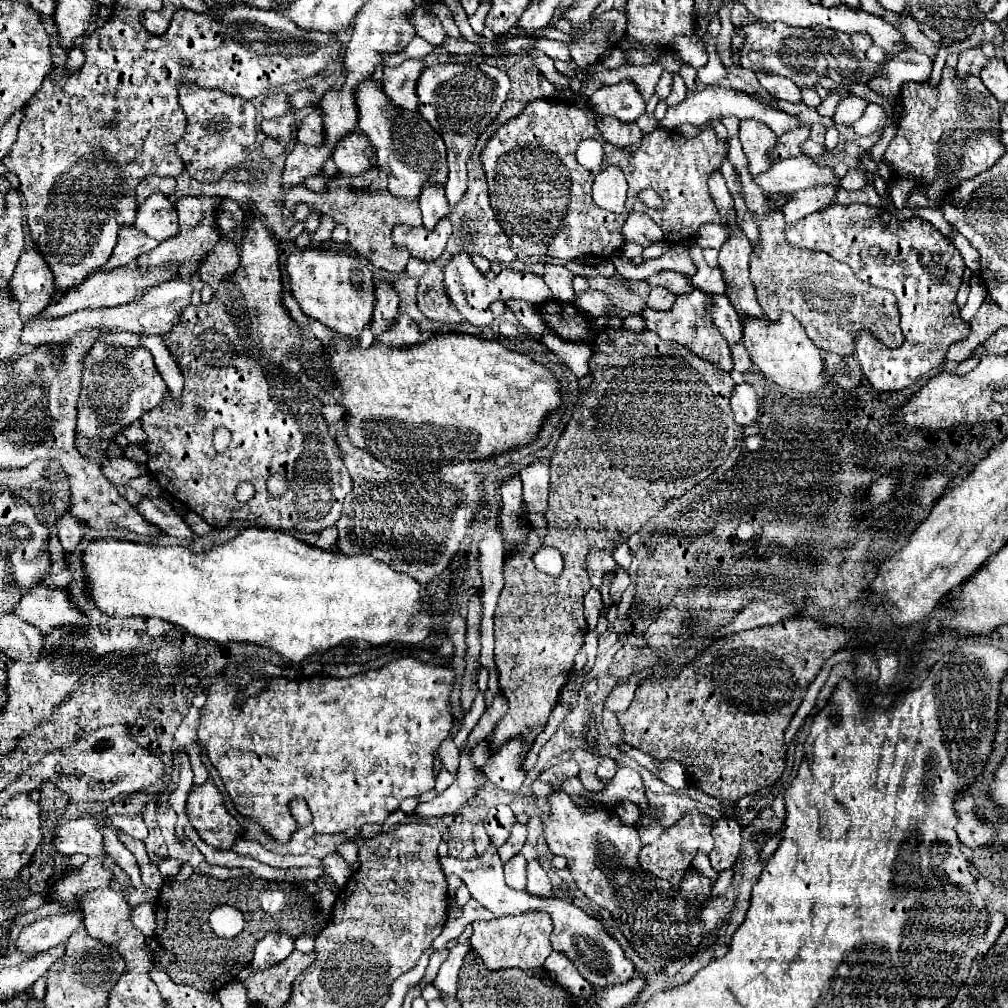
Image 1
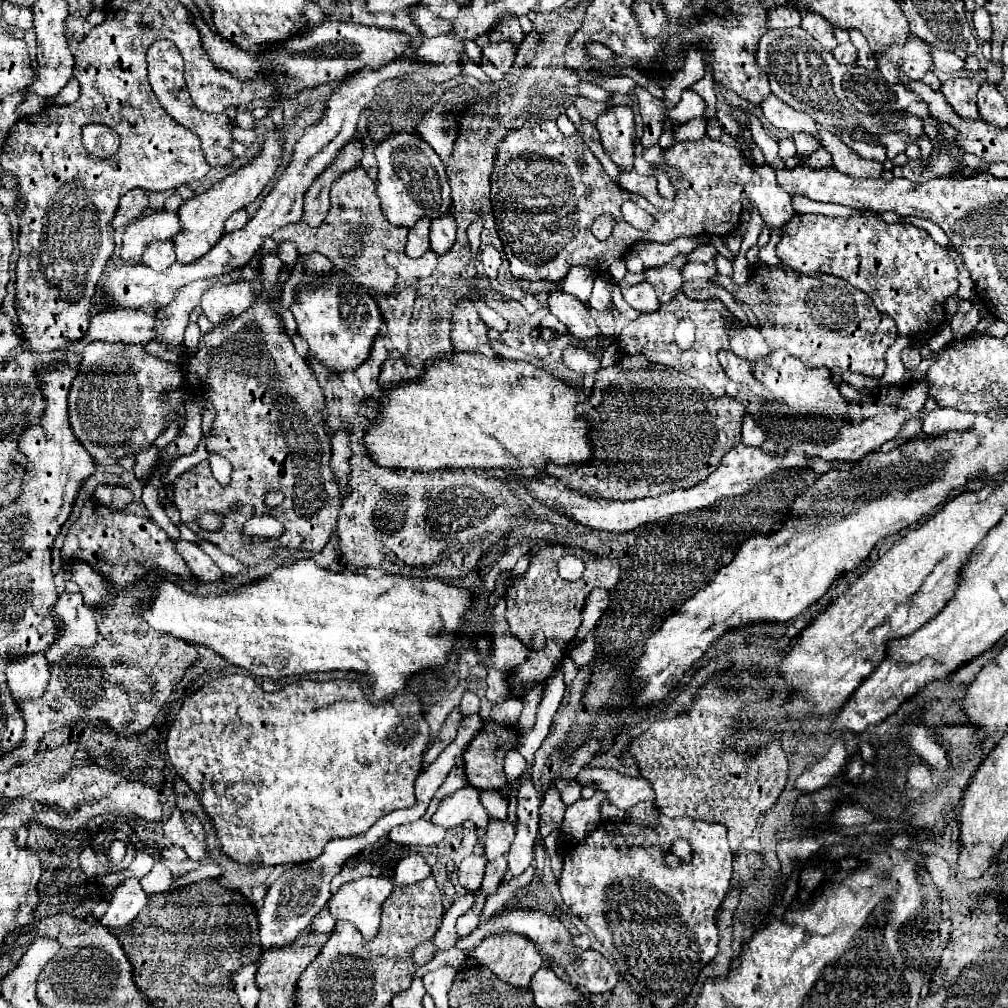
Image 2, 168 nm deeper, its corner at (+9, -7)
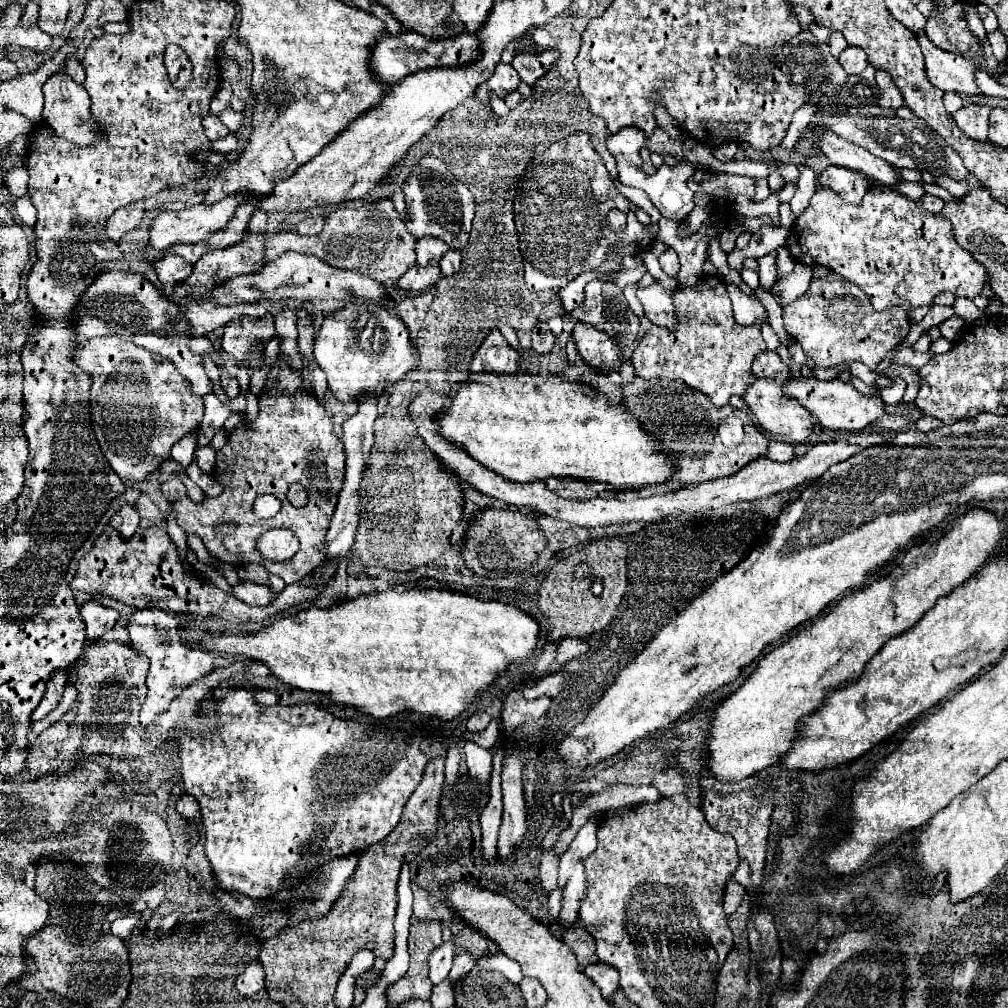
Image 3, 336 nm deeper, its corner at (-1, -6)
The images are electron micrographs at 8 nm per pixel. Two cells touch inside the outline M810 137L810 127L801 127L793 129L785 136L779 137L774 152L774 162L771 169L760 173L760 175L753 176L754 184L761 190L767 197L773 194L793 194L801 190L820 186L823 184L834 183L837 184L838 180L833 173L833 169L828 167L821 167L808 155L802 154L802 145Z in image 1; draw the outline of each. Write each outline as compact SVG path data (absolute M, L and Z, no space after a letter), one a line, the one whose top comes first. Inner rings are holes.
M810 127L793 129L785 136L779 137L774 152L774 161L802 155L802 145L810 137Z
M804 154L774 161L771 169L753 176L753 181L767 197L773 194L793 194L823 184L838 183L833 169L821 167Z

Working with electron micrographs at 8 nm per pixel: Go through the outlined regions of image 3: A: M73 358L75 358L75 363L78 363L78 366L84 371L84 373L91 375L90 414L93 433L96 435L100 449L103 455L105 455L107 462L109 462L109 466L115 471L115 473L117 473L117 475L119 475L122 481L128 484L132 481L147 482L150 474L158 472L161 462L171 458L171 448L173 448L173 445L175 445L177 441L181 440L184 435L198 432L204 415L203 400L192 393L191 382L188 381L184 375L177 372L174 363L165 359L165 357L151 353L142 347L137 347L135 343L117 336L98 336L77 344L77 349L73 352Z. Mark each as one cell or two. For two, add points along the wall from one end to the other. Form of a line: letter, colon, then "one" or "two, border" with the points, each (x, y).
A: one

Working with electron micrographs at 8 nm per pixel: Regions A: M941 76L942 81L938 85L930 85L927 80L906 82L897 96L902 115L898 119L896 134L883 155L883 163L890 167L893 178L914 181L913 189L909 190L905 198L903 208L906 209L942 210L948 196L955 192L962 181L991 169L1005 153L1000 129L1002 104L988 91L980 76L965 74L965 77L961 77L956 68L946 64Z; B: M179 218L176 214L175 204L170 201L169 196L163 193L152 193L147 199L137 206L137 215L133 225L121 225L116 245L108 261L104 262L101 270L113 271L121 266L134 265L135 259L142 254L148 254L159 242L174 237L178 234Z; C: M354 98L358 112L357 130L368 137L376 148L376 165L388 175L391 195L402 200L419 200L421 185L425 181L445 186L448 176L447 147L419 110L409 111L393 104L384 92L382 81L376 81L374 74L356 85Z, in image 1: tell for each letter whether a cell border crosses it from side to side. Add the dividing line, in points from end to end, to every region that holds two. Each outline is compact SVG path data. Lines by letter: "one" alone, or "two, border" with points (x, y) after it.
A: one
B: two, border (132, 225), (143, 234), (158, 242)
C: one

